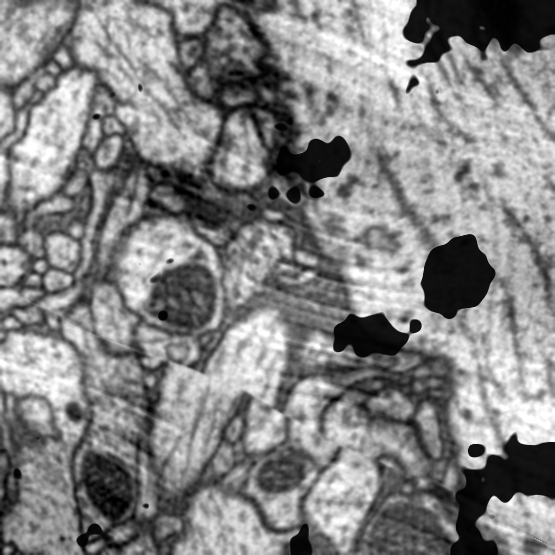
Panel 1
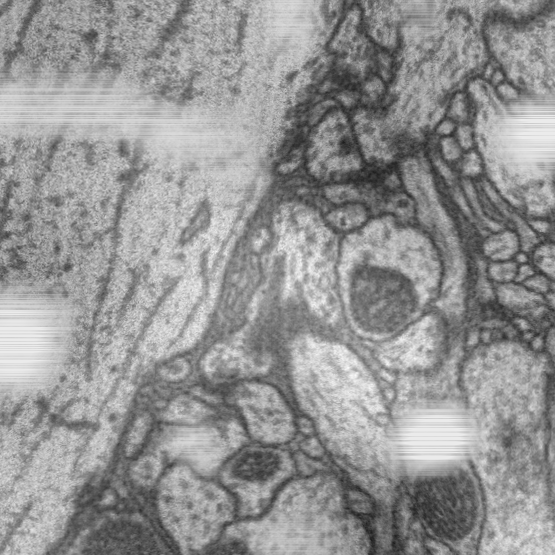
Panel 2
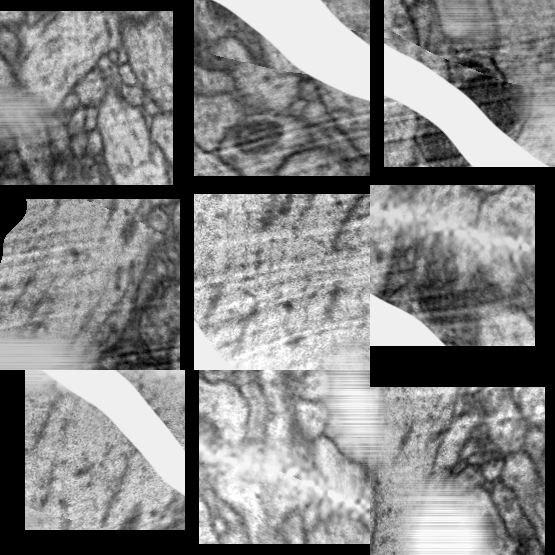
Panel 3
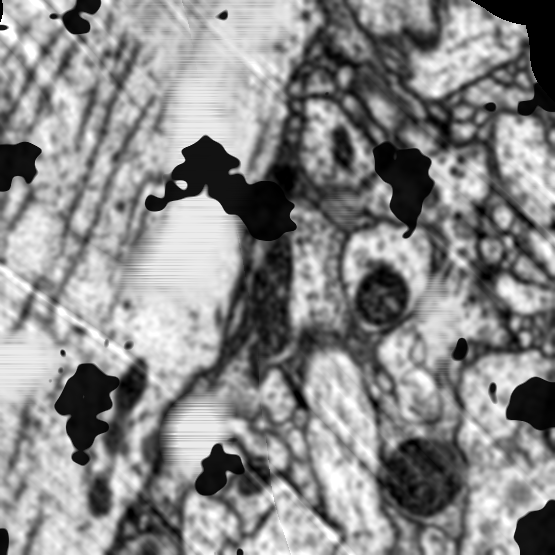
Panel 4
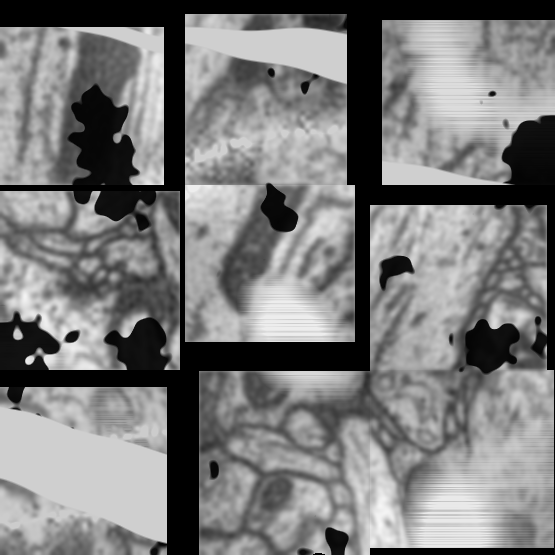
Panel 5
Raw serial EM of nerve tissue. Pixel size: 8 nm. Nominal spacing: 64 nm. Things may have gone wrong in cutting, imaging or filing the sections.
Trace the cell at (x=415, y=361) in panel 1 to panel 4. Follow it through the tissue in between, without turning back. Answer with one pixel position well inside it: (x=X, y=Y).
(x=201, y=386)

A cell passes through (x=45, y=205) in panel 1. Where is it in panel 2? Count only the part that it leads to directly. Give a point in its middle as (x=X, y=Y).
(x=544, y=227)

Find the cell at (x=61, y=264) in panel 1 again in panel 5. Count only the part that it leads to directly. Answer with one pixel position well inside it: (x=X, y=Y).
(x=115, y=404)

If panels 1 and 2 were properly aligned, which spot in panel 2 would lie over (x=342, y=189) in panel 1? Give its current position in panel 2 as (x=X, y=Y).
(x=236, y=156)

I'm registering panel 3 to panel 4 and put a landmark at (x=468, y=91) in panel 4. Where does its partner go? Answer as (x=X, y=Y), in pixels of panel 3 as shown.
(x=85, y=84)

